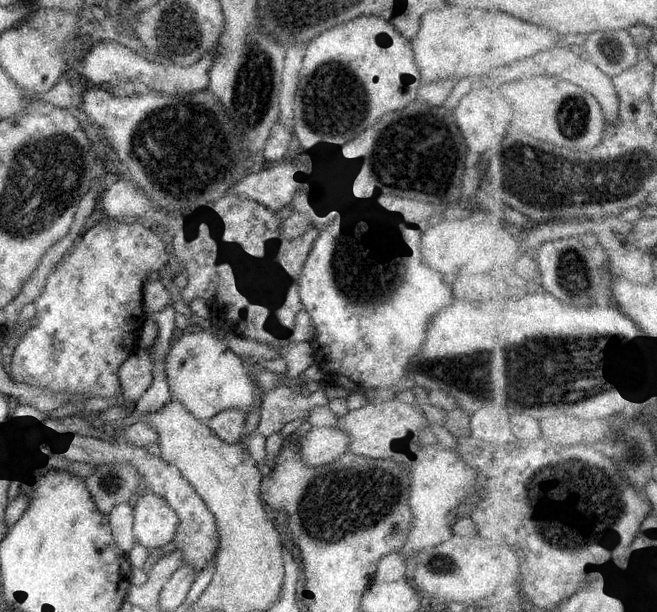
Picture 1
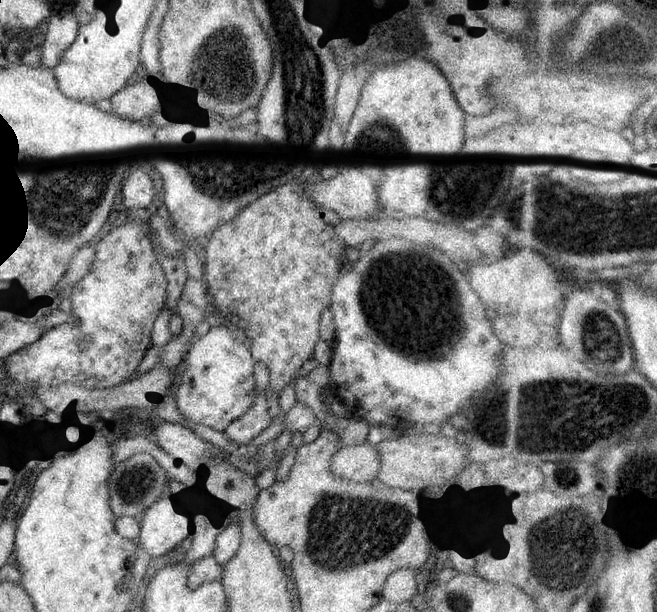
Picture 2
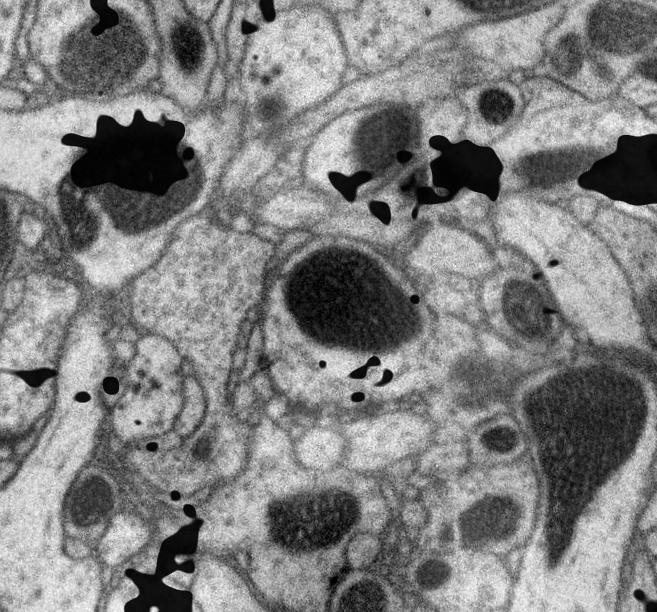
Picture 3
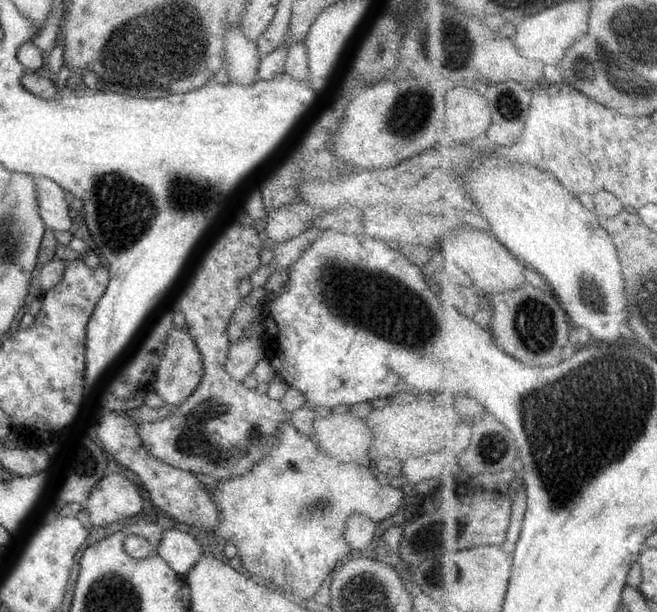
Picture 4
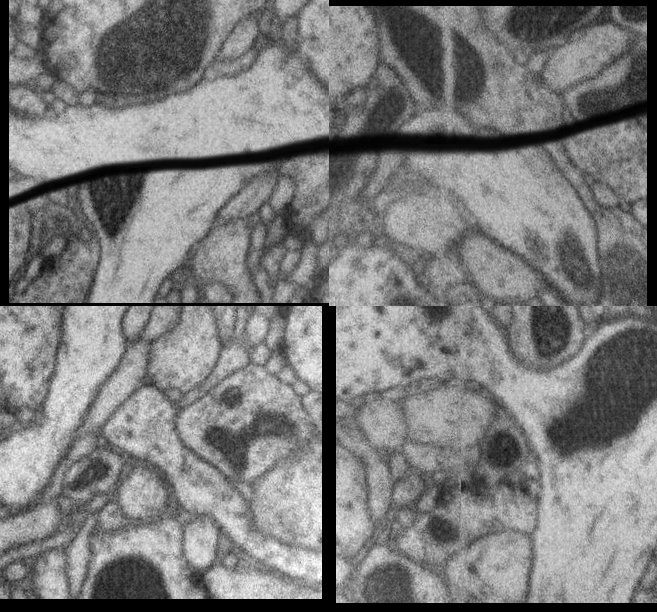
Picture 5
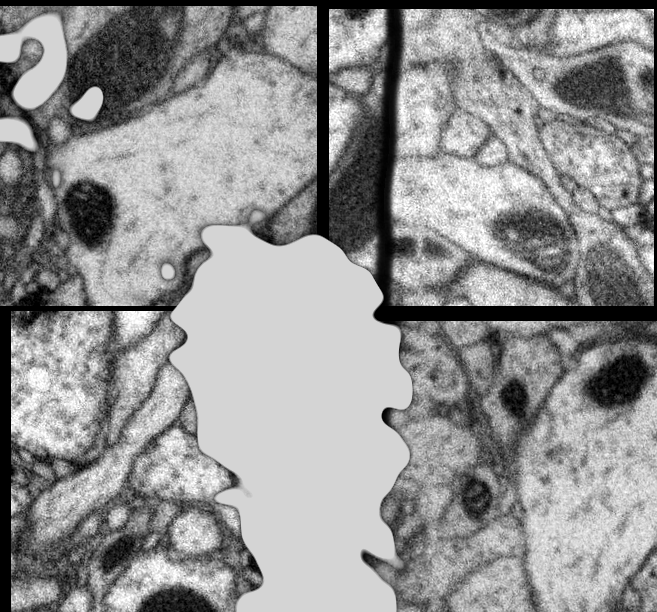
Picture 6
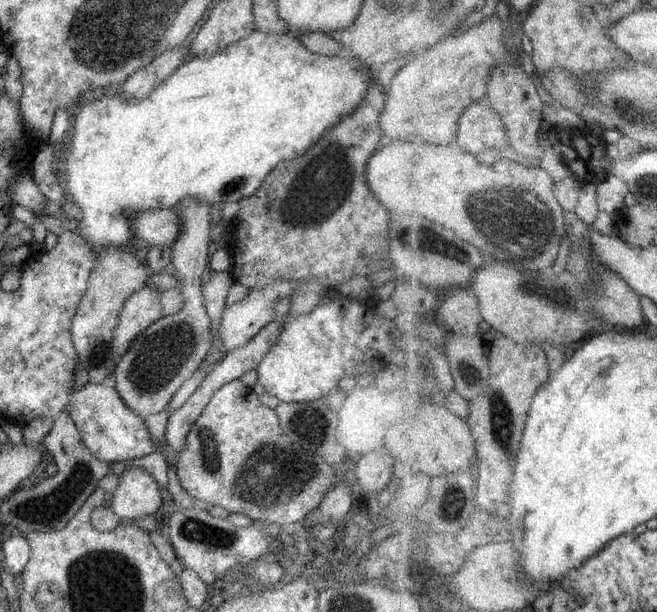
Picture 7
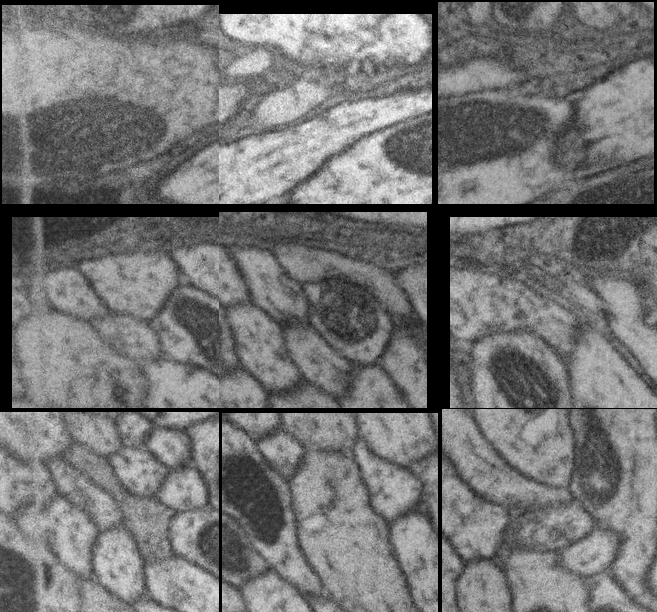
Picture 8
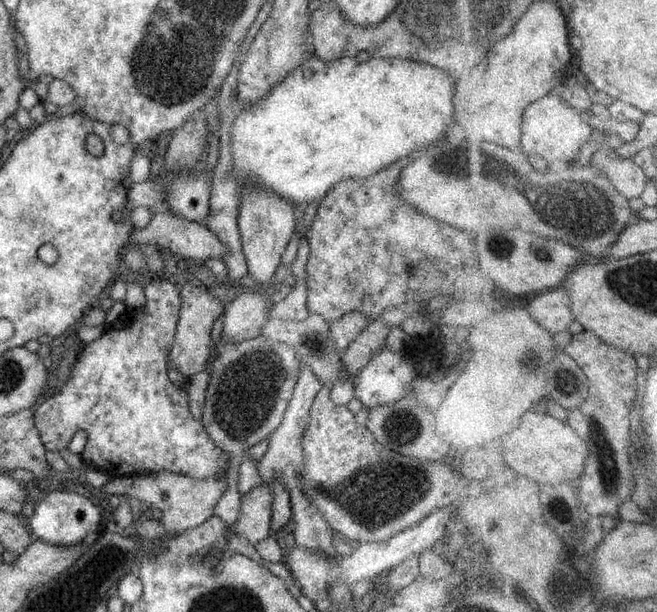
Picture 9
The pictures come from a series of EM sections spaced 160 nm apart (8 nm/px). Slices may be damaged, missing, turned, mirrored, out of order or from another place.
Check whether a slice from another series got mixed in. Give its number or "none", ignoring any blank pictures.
8

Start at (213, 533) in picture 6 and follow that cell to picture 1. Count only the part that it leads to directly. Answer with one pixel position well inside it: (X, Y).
(155, 522)

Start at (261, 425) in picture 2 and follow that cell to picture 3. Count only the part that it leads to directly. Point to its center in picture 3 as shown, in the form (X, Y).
(190, 416)

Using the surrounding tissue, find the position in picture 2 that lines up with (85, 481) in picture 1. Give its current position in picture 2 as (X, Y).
(92, 482)

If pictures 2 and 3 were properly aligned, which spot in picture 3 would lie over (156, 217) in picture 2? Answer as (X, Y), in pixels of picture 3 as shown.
(65, 254)

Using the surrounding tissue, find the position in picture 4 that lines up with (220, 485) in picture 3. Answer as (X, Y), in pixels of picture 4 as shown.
(209, 462)

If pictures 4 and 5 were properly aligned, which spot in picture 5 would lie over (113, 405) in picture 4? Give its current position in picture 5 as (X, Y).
(130, 402)

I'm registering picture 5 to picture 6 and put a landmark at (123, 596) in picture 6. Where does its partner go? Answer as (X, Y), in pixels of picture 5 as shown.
(87, 556)

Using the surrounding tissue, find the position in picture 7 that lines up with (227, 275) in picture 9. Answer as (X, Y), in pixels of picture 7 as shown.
(158, 243)

